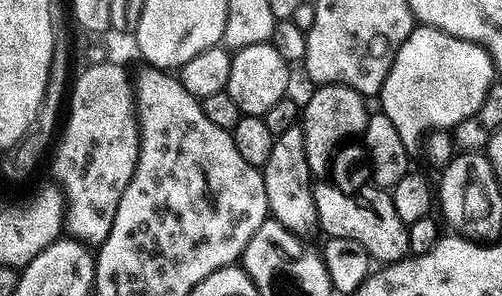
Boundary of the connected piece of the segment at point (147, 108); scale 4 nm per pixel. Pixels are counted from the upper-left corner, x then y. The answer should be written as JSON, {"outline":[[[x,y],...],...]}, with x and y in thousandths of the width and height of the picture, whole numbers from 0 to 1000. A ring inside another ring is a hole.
{"outline":[[[301,220],[289,223],[285,233],[289,240],[267,253],[267,345],[279,436],[279,527],[271,547],[259,625],[251,625],[251,652],[243,652],[243,679],[235,679],[235,720],[227,733],[227,760],[219,774],[211,814],[197,824],[195,841],[207,855],[207,875],[390,875],[390,889],[398,889],[398,902],[406,902],[406,916],[416,922],[428,919],[422,902],[434,912],[464,899],[484,865],[498,801],[506,801],[514,770],[528,764],[538,726],[520,568],[498,557],[484,537],[482,517],[474,517],[474,490],[466,490],[462,446],[434,436],[434,422],[410,409],[410,382],[400,338],[388,334],[365,294],[349,250]]]}

